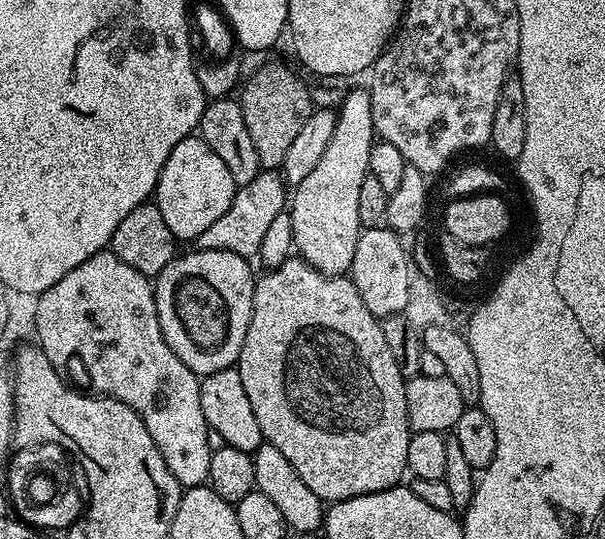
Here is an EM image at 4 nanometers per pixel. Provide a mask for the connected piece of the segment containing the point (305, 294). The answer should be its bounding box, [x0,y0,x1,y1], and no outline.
[237,255,411,503]

